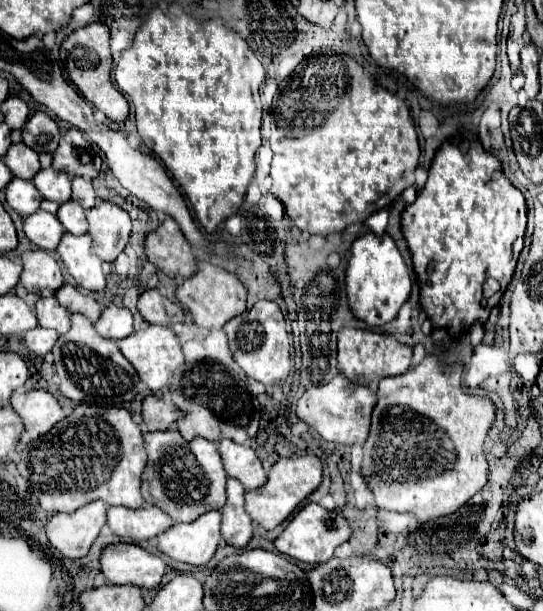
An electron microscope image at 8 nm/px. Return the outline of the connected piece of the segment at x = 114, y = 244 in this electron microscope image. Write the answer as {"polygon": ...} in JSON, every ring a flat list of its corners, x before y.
{"polygon":[[101,201,99,205,87,211,89,221,89,235,93,239,93,253,101,261,115,261,117,255,125,249,131,233,131,219,129,215,109,203]]}

